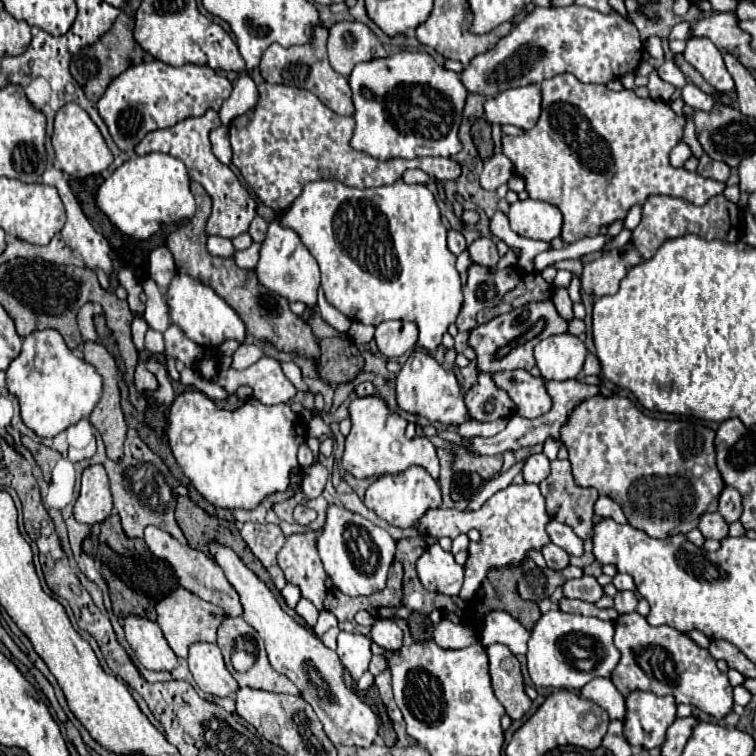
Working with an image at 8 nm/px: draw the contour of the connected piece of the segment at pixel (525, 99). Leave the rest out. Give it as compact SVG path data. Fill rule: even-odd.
M526 85L506 89L500 95L484 103L484 111L490 123L516 125L520 129L532 129L538 123L542 111L542 89L540 85Z

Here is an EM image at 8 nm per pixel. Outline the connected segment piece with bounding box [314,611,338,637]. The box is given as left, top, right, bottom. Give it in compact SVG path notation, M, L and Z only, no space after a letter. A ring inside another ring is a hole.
M322 611L322 613L320 613L318 623L314 625L314 633L316 633L318 637L322 637L330 627L336 627L336 625L338 625L336 617L334 617L330 611Z

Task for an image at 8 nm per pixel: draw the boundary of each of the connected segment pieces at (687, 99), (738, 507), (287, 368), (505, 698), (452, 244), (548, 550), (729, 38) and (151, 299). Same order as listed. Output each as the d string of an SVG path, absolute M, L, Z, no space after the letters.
M688 83L684 89L682 89L682 97L684 97L684 103L694 107L694 109L700 109L700 111L710 111L714 109L714 97L712 95L706 95L704 91L700 91L696 85Z
M724 487L720 495L720 507L718 513L726 519L726 523L734 523L742 515L742 497L734 487Z
M284 361L284 363L280 363L280 365L282 365L282 371L286 373L286 377L296 385L298 391L308 391L306 383L302 381L302 371L300 371L300 367L298 367L294 361Z
M500 643L488 645L486 655L490 661L490 677L498 701L512 719L520 719L530 709L532 701L524 693L518 659L510 653L510 649L506 649L506 645Z
M454 229L448 231L448 249L454 255L460 255L466 249L466 239L464 239L464 235L460 231L454 231Z
M548 543L542 547L542 555L550 569L564 569L568 565L568 553L562 551L558 545Z
M718 13L710 19L702 19L692 35L708 37L724 51L728 51L728 43L750 43L750 35L738 29L738 19L734 13Z
M148 277L144 281L144 293L146 293L146 309L144 309L144 319L150 325L150 329L164 333L170 327L170 317L168 317L168 307L162 289Z

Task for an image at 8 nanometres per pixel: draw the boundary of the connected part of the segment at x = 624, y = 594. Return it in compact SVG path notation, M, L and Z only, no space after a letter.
M618 591L614 597L614 603L616 603L614 609L618 613L632 613L638 605L638 597L632 591Z

